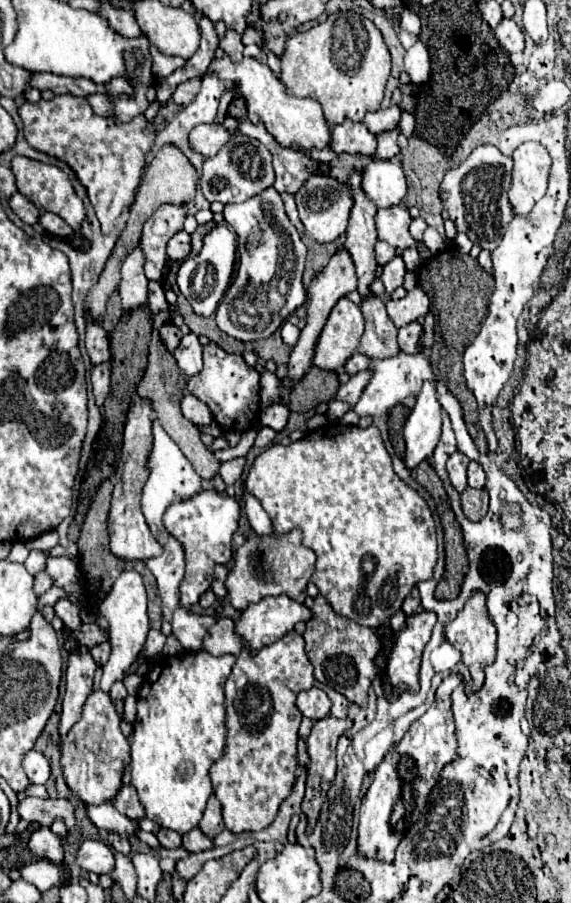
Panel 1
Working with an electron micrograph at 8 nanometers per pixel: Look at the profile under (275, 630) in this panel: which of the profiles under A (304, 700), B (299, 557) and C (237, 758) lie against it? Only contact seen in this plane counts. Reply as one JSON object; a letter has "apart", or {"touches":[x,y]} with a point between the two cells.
{"A":"apart","B":{"touches":[266,597]},"C":{"touches":[267,644]}}

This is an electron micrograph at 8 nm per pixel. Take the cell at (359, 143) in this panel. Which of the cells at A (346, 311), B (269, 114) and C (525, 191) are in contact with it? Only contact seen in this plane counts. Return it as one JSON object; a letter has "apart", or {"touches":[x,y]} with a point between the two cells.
{"A":"apart","B":{"touches":[330,136]},"C":"apart"}

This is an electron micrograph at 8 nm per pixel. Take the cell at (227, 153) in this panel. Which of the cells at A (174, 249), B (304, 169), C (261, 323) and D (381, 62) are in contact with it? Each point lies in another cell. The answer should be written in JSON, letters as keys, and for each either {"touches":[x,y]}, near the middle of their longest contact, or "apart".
{"A":"apart","B":{"touches":[267,149]},"C":{"touches":[249,197]},"D":"apart"}

